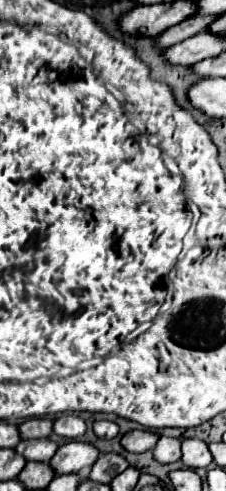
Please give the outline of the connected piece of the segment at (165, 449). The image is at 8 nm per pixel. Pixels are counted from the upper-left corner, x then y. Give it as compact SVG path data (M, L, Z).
M161 437L153 449L155 459L159 463L175 463L181 461L181 439Z

